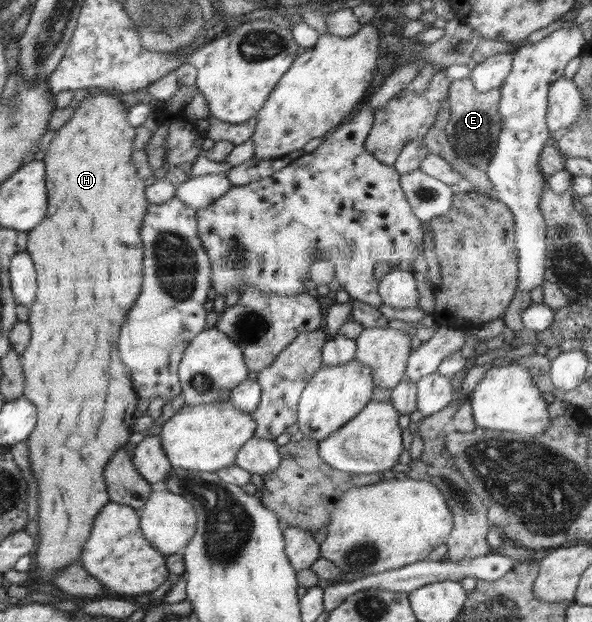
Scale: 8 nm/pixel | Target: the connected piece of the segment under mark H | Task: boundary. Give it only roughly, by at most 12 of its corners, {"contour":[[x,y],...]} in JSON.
{"contour":[[98,91],[42,160],[20,354],[35,575],[81,557],[136,423],[135,128]]}

